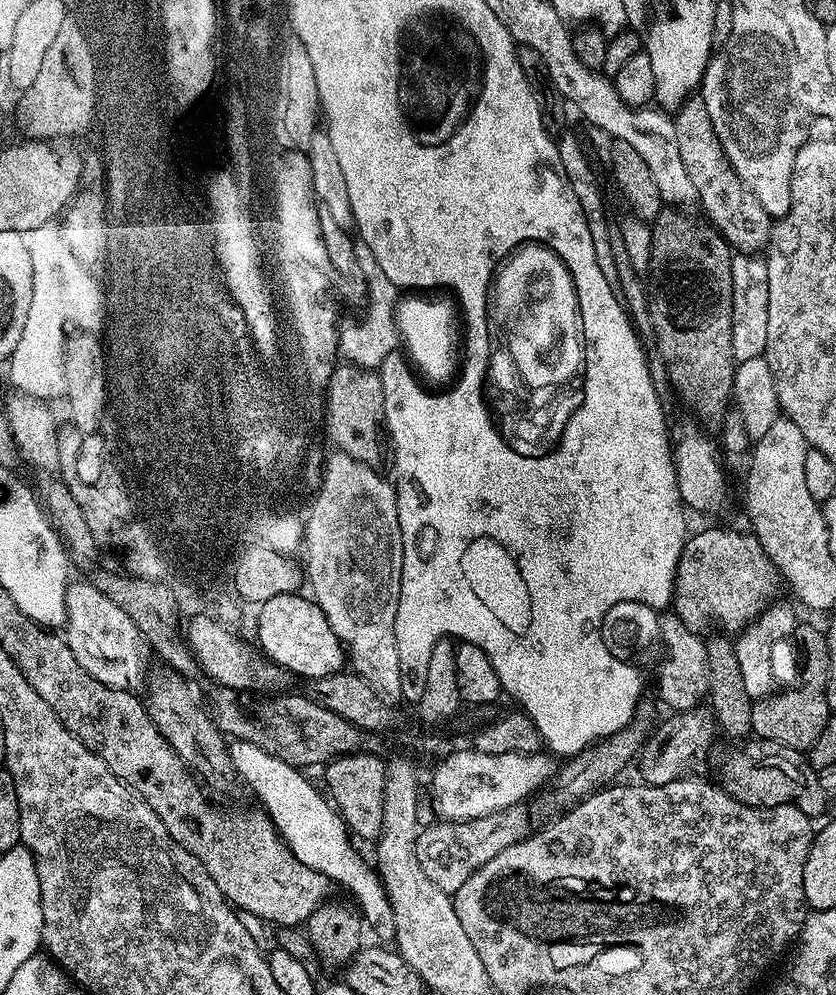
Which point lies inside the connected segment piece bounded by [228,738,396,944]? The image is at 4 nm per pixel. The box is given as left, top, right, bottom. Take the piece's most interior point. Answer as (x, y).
(312, 829)

